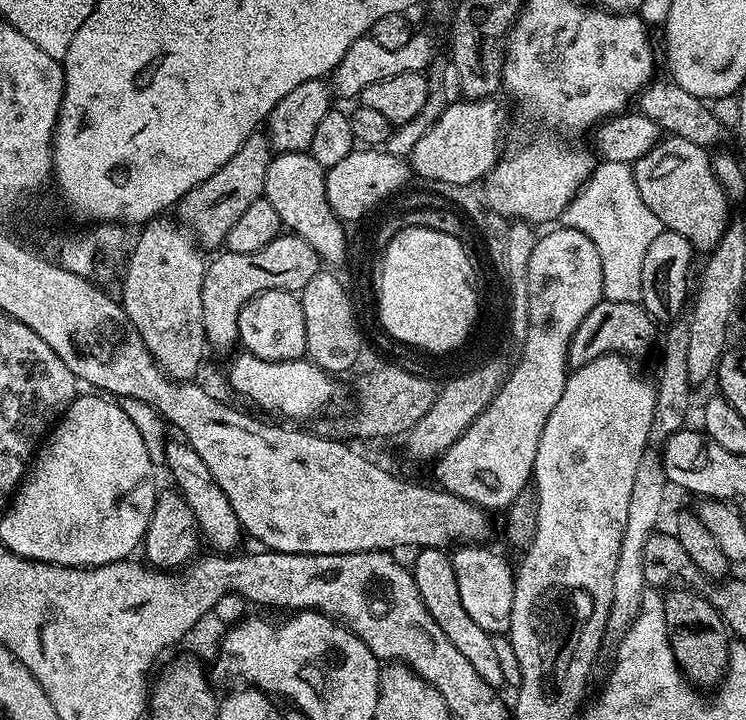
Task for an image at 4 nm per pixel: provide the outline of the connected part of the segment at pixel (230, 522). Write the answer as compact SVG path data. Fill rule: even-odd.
M169 439L165 446L167 467L172 468L172 480L177 484L173 485L190 506L203 539L207 543L209 540L216 547L213 549L220 554L228 554L239 549L236 547L240 544L242 529L238 522L238 514L234 514L234 506L230 506L226 494L222 494L222 486L218 486L218 482L214 482L214 474L210 474L206 462L202 462L202 458L198 458L198 454L190 447L187 440L175 439Z

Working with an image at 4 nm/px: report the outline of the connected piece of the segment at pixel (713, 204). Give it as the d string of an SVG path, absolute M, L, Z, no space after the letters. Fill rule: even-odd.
M665 135L660 143L655 144L641 160L636 161L632 172L642 201L658 216L667 231L682 234L682 238L691 242L693 249L700 251L701 248L701 253L704 254L720 245L722 234L730 223L730 215L728 216L730 201L718 178L714 178L709 149L698 146L694 142L686 142L686 138Z

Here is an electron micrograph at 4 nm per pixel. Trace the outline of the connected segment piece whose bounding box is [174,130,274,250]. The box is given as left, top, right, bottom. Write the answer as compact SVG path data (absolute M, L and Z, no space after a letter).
M257 130L250 138L246 138L246 142L242 142L238 154L234 154L234 158L226 162L226 166L214 170L214 174L210 174L206 182L194 186L194 190L190 190L180 199L174 209L175 215L179 223L195 237L201 249L219 249L227 241L234 222L238 222L238 218L242 218L242 213L250 207L250 202L261 200L266 170L273 155L274 149L268 143L267 135Z

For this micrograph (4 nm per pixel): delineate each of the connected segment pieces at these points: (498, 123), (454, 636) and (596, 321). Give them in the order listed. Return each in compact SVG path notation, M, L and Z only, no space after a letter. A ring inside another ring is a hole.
M457 99L457 104L449 103L444 113L414 142L410 157L410 168L424 180L437 180L441 186L457 184L475 185L483 181L498 159L500 135L504 132L504 112L495 99Z
M422 548L415 553L416 561L410 564L410 571L414 582L418 586L418 594L434 622L442 626L442 634L462 650L463 656L470 661L485 678L491 677L494 670L498 669L498 657L494 651L493 633L482 630L470 614L462 607L462 597L458 595L458 580L454 578L452 557L442 548Z
M603 299L586 318L582 318L582 326L574 330L568 347L569 369L580 368L599 356L613 354L625 358L644 356L652 348L656 340L657 321L644 309L643 304L632 302L616 302Z

